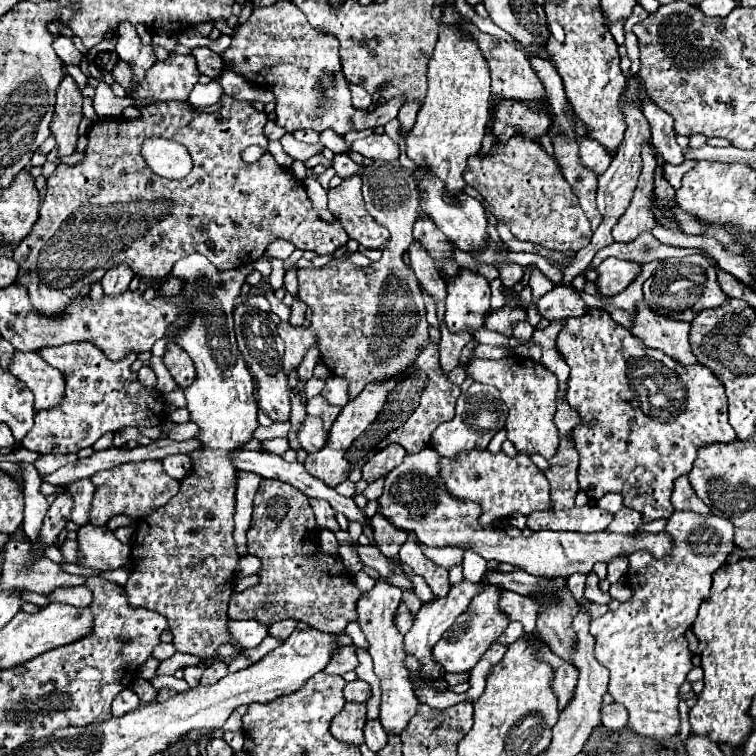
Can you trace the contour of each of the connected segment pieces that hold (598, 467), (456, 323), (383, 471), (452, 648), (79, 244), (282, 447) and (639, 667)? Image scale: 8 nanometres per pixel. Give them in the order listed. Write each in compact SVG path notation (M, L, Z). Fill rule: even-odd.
M588 308L588 314L580 318L564 318L562 330L556 336L556 348L570 366L566 400L580 416L580 422L572 430L572 440L580 454L578 486L596 500L606 492L620 492L624 506L640 510L644 522L668 518L674 512L670 504L674 480L692 470L698 450L716 442L728 444L736 438L728 422L722 382L702 364L680 366L660 350L646 348L640 338L614 322L606 310L598 308ZM654 396L664 400L658 400L654 406Z
M462 270L462 274L448 282L448 298L446 298L446 316L444 322L450 332L468 332L484 326L484 318L490 310L490 286L488 280L472 270Z
M400 444L394 446L386 446L382 450L378 450L372 458L368 458L368 462L362 466L362 478L366 482L374 482L380 476L386 476L392 468L396 468L406 456L406 450Z
M484 584L484 590L472 598L472 606L468 606L468 610L456 618L456 622L446 630L444 638L440 638L440 642L434 646L434 658L444 666L446 672L472 670L488 646L496 642L498 634L506 630L510 622L504 618L504 614L500 614L500 606L496 606L496 602L500 602L500 594L502 590L496 590L496 586Z
M226 94L212 110L198 110L188 102L154 102L140 108L140 118L94 122L88 130L88 146L82 162L74 166L60 164L48 178L40 218L30 236L24 238L12 254L20 266L14 284L26 286L32 306L36 306L40 314L52 316L60 314L68 302L86 298L90 284L84 282L100 282L102 276L118 264L128 264L136 276L166 278L174 262L194 252L204 254L220 270L246 266L258 260L276 238L290 240L296 248L314 250L318 254L338 250L348 242L346 230L338 220L332 224L324 222L312 208L304 184L290 170L276 164L266 150L268 138L262 132L266 122L266 114L256 110L252 102L236 100ZM146 138L182 140L194 162L192 172L184 180L156 176L140 154L140 146ZM252 144L264 148L264 154L260 160L246 164L242 160L242 150Z
M274 438L274 440L264 440L262 450L264 452L274 452L274 454L284 454L288 450L288 440L286 438Z
M674 512L668 518L666 532L670 532L674 538L674 554L664 560L656 560L646 552L634 552L632 556L628 556L630 568L626 578L630 578L628 586L632 586L632 600L620 604L620 608L614 612L606 612L604 616L594 618L590 624L590 632L596 638L596 660L610 672L608 694L614 698L614 702L626 706L628 728L632 732L658 742L674 738L680 730L678 694L682 682L686 680L686 674L692 668L692 652L688 650L684 632L696 620L698 608L710 590L712 574L726 562L726 556L734 550L734 526L728 518L704 518L696 512Z

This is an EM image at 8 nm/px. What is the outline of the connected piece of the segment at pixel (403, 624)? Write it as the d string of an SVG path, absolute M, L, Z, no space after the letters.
M402 602L400 606L398 606L398 610L396 610L396 628L400 630L400 634L406 634L410 628L412 628L412 614L410 614L410 610L406 608L406 604Z

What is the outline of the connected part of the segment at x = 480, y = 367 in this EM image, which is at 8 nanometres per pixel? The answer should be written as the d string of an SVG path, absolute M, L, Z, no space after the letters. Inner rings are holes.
M508 354L502 360L470 360L466 366L466 374L474 382L492 384L500 390L500 398L508 406L508 418L506 418L506 432L508 440L516 446L516 450L524 450L528 454L540 454L546 460L550 460L558 446L558 430L554 426L554 414L556 414L556 390L558 380L556 376L540 366L538 362L532 362L530 358Z

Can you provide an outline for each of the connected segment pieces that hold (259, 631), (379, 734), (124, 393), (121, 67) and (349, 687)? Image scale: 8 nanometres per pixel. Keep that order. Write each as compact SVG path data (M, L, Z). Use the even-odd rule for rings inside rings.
M228 620L228 634L234 642L242 644L244 648L254 648L268 635L269 626L260 624L256 620Z
M370 720L364 726L364 736L366 736L366 746L372 752L378 752L384 748L384 742L388 742L388 734L384 732L384 728L380 726L378 720Z
M70 342L58 348L44 348L40 356L66 376L66 396L58 408L36 412L34 424L21 442L28 450L46 454L80 452L80 448L92 446L104 432L116 432L126 426L158 426L166 418L162 394L144 388L136 374L130 372L136 354L112 362L92 342Z
M118 62L116 64L116 68L112 70L112 76L114 76L114 80L116 82L120 82L124 88L130 88L130 84L132 84L132 70L130 70L130 66L126 64L126 62Z
M354 680L354 682L346 682L344 686L344 698L348 702L368 702L372 694L372 688L368 682L364 680Z

